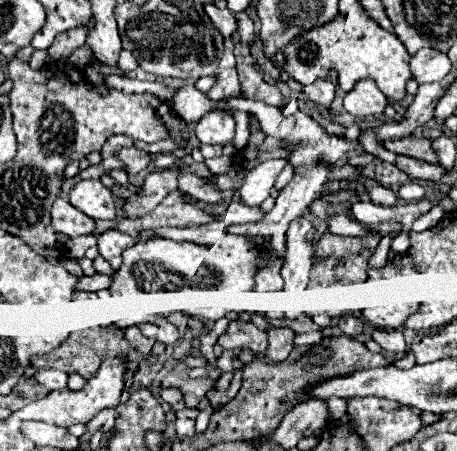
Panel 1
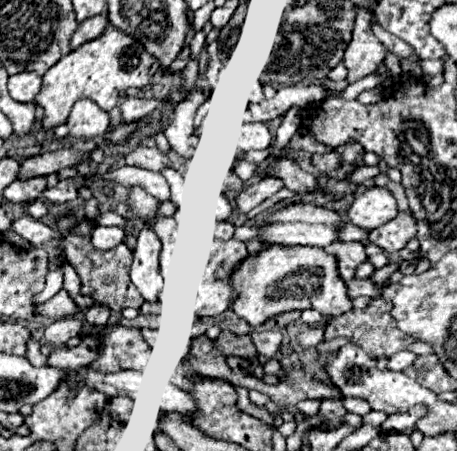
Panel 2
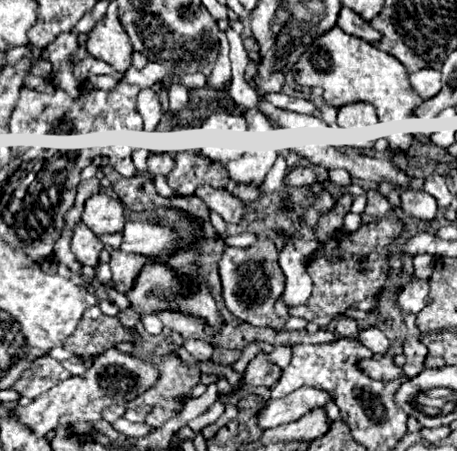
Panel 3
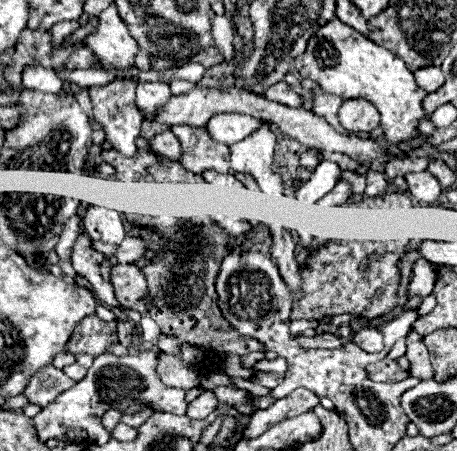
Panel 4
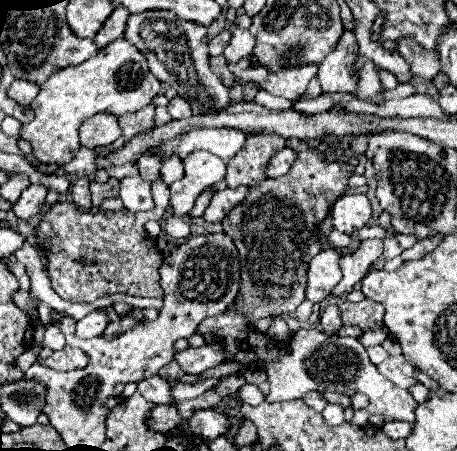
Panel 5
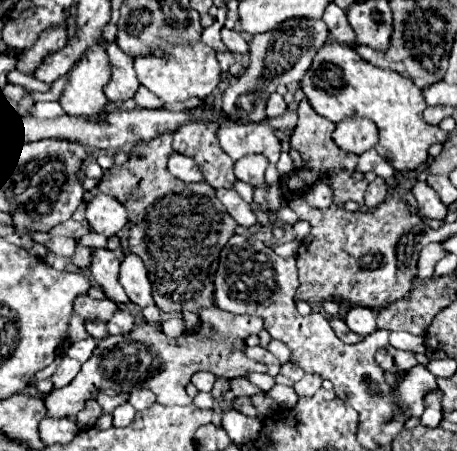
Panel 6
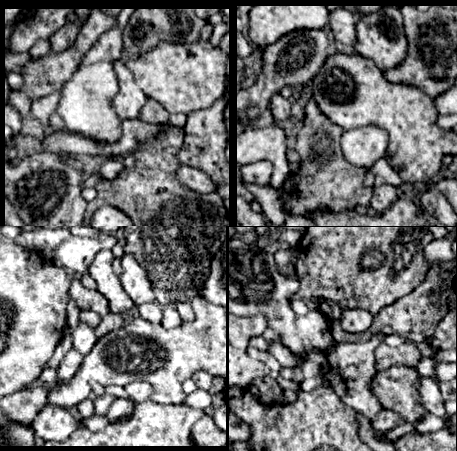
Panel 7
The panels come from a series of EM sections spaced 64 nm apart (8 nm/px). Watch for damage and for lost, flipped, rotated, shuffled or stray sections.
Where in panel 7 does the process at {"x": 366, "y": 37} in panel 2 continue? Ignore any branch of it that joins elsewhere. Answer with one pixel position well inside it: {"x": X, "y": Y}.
{"x": 129, "y": 103}

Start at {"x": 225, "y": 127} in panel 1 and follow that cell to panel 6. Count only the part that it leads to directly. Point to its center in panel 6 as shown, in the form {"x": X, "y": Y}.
{"x": 239, "y": 141}

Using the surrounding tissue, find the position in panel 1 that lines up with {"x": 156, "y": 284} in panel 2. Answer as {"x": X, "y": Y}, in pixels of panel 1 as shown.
{"x": 290, "y": 271}

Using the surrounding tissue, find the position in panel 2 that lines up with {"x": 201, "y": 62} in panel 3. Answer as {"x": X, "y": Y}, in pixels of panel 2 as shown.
{"x": 271, "y": 76}

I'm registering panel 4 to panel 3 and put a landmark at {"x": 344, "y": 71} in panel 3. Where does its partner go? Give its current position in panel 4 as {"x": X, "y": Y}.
{"x": 345, "y": 62}

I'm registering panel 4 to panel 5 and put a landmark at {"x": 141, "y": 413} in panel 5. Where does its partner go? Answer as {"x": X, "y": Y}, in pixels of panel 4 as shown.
{"x": 315, "y": 422}

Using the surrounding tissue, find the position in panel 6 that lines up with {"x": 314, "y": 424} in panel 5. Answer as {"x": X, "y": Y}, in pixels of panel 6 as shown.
{"x": 142, "y": 424}

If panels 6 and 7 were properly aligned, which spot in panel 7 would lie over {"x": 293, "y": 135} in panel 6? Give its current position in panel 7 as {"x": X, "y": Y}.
{"x": 301, "y": 140}

